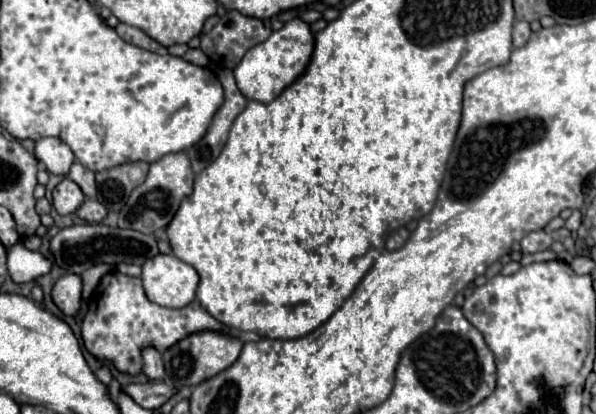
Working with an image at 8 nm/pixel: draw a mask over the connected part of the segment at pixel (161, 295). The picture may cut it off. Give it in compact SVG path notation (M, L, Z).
M158 253L142 265L142 285L152 303L162 307L184 307L194 299L198 273L172 253Z

